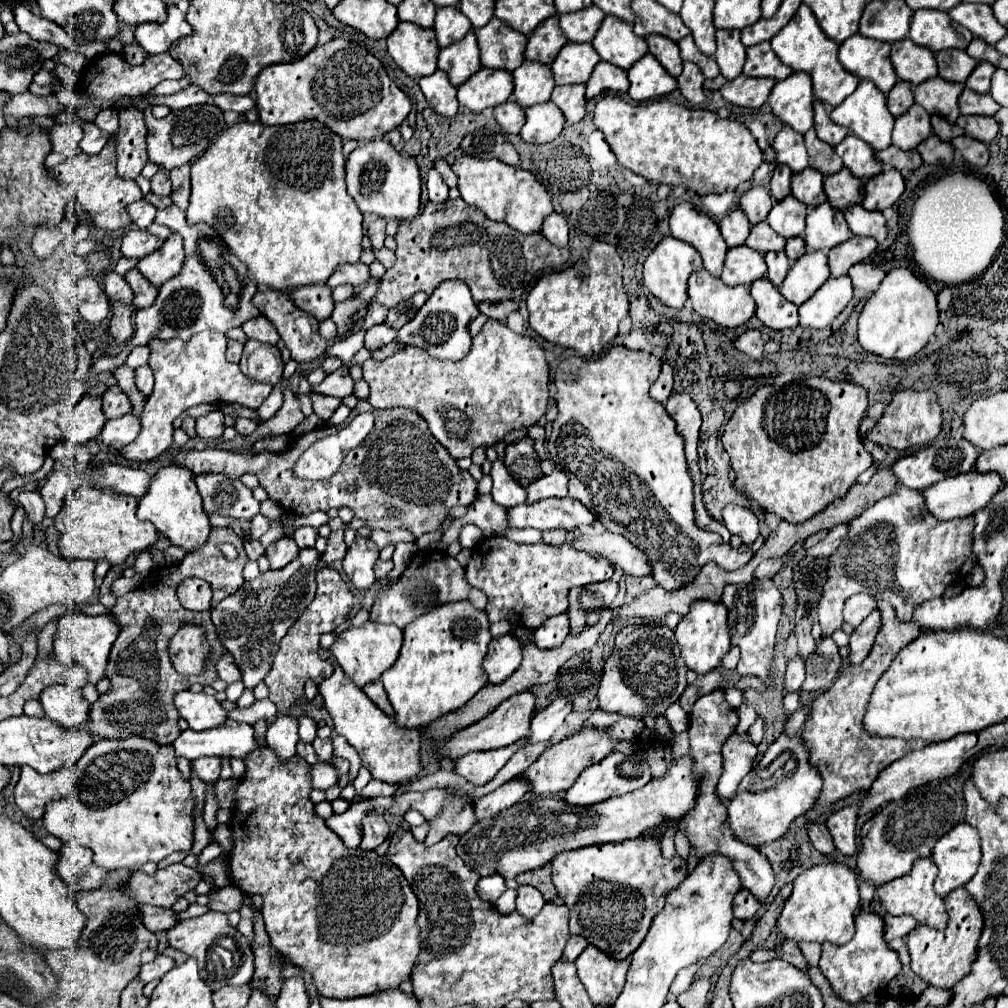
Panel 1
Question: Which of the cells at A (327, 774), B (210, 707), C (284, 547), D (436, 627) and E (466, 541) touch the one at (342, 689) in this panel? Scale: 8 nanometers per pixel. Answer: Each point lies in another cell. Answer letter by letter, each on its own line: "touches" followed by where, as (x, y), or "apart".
A: apart
B: apart
C: apart
D: touches (404, 727)
E: apart

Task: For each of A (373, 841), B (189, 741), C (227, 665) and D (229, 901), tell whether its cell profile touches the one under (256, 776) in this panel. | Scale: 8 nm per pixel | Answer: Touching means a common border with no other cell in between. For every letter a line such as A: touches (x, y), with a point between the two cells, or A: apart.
A: touches (366, 849)
B: touches (250, 751)
C: apart
D: touches (238, 888)

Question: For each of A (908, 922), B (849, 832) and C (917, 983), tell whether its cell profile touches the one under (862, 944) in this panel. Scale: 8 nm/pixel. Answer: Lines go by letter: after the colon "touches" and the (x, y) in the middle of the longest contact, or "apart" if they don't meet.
A: touches (884, 929)
B: apart
C: touches (899, 970)

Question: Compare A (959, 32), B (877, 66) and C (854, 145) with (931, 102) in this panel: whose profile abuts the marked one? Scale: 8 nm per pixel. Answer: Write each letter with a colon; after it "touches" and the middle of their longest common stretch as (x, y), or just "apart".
A: apart
B: apart
C: apart

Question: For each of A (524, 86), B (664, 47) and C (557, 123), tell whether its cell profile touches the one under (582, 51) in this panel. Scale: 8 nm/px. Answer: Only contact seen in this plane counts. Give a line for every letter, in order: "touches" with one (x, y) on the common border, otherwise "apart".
A: touches (552, 74)
B: apart
C: apart

